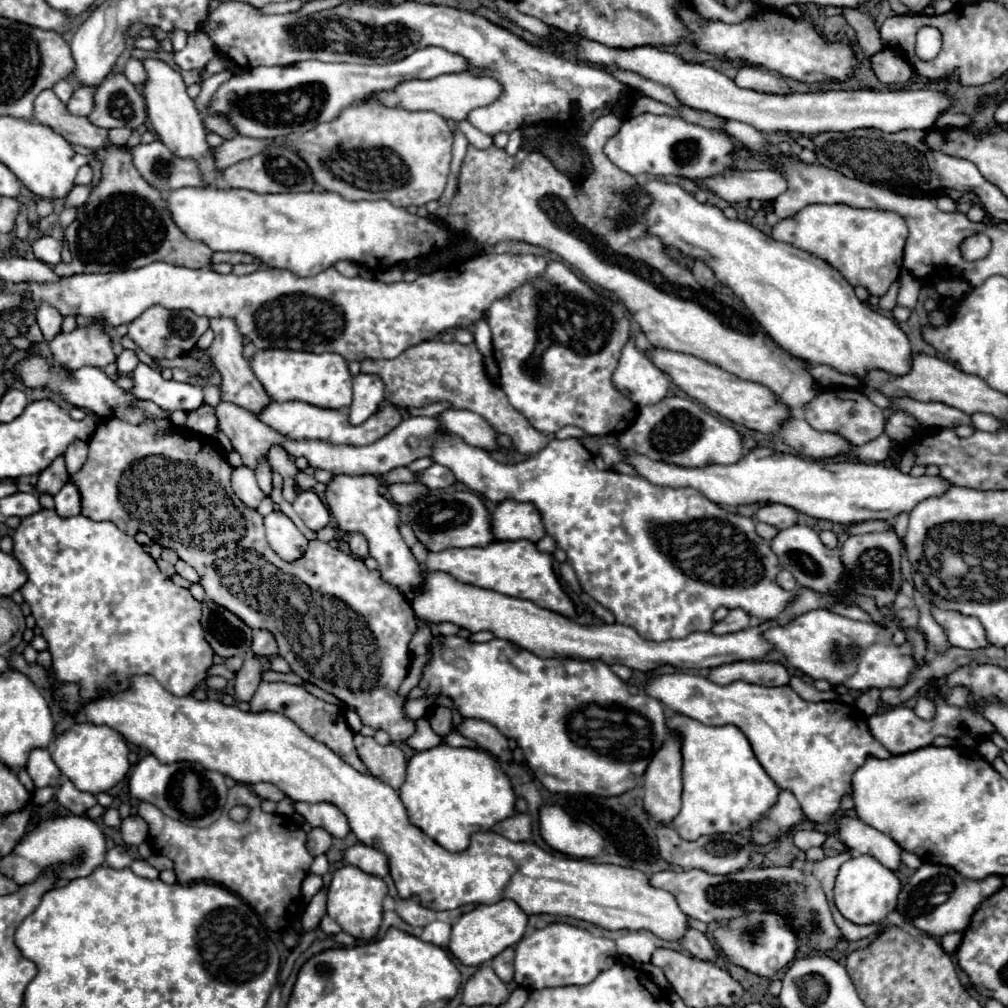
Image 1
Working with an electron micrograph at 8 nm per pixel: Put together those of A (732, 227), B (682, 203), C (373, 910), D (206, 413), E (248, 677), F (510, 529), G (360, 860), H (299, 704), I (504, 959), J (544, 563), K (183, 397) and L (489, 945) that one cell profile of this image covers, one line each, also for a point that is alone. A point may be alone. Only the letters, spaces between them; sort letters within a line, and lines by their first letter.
A B
C
D
E
F
G
H
I
J
K
L

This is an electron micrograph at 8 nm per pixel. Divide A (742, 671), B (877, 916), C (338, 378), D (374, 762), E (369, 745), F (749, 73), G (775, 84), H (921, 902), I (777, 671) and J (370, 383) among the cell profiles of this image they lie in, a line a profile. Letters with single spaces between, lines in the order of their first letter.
A I
B
C
D E
F G
H
J

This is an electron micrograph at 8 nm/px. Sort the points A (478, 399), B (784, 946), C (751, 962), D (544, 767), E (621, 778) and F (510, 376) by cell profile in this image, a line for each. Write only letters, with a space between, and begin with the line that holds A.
A
B C
D E
F

